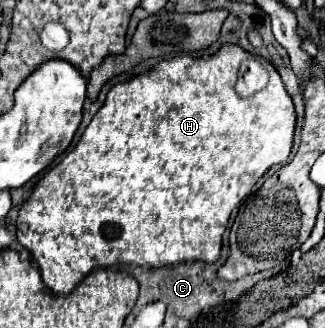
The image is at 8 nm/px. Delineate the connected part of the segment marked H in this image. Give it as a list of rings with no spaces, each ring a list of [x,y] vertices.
[[[228,44],[228,46],[222,46],[220,52],[210,56],[208,60],[192,58],[192,56],[176,56],[176,58],[170,58],[170,60],[162,60],[150,70],[150,74],[136,76],[128,82],[122,82],[110,88],[104,106],[96,112],[96,116],[92,118],[92,122],[84,130],[80,142],[56,166],[52,166],[40,178],[40,182],[34,186],[30,198],[22,204],[22,208],[18,212],[18,222],[16,222],[18,242],[26,250],[30,250],[32,258],[40,266],[44,284],[54,294],[68,294],[92,270],[112,266],[112,264],[118,264],[118,262],[124,262],[124,264],[134,262],[138,266],[144,266],[144,264],[148,264],[148,266],[168,266],[168,264],[178,264],[178,262],[186,262],[186,260],[216,262],[220,258],[222,234],[226,230],[226,224],[228,224],[228,218],[230,218],[232,210],[252,192],[254,184],[264,176],[266,170],[270,170],[276,164],[286,164],[288,154],[292,150],[292,136],[294,136],[294,126],[296,126],[296,112],[294,112],[292,98],[288,96],[280,74],[276,72],[276,68],[268,60],[264,60],[264,58],[260,60],[264,64],[264,68],[270,72],[270,82],[262,92],[256,92],[250,98],[240,98],[234,92],[238,66],[240,66],[242,60],[246,60],[250,56],[252,54],[248,54],[240,46]]]

